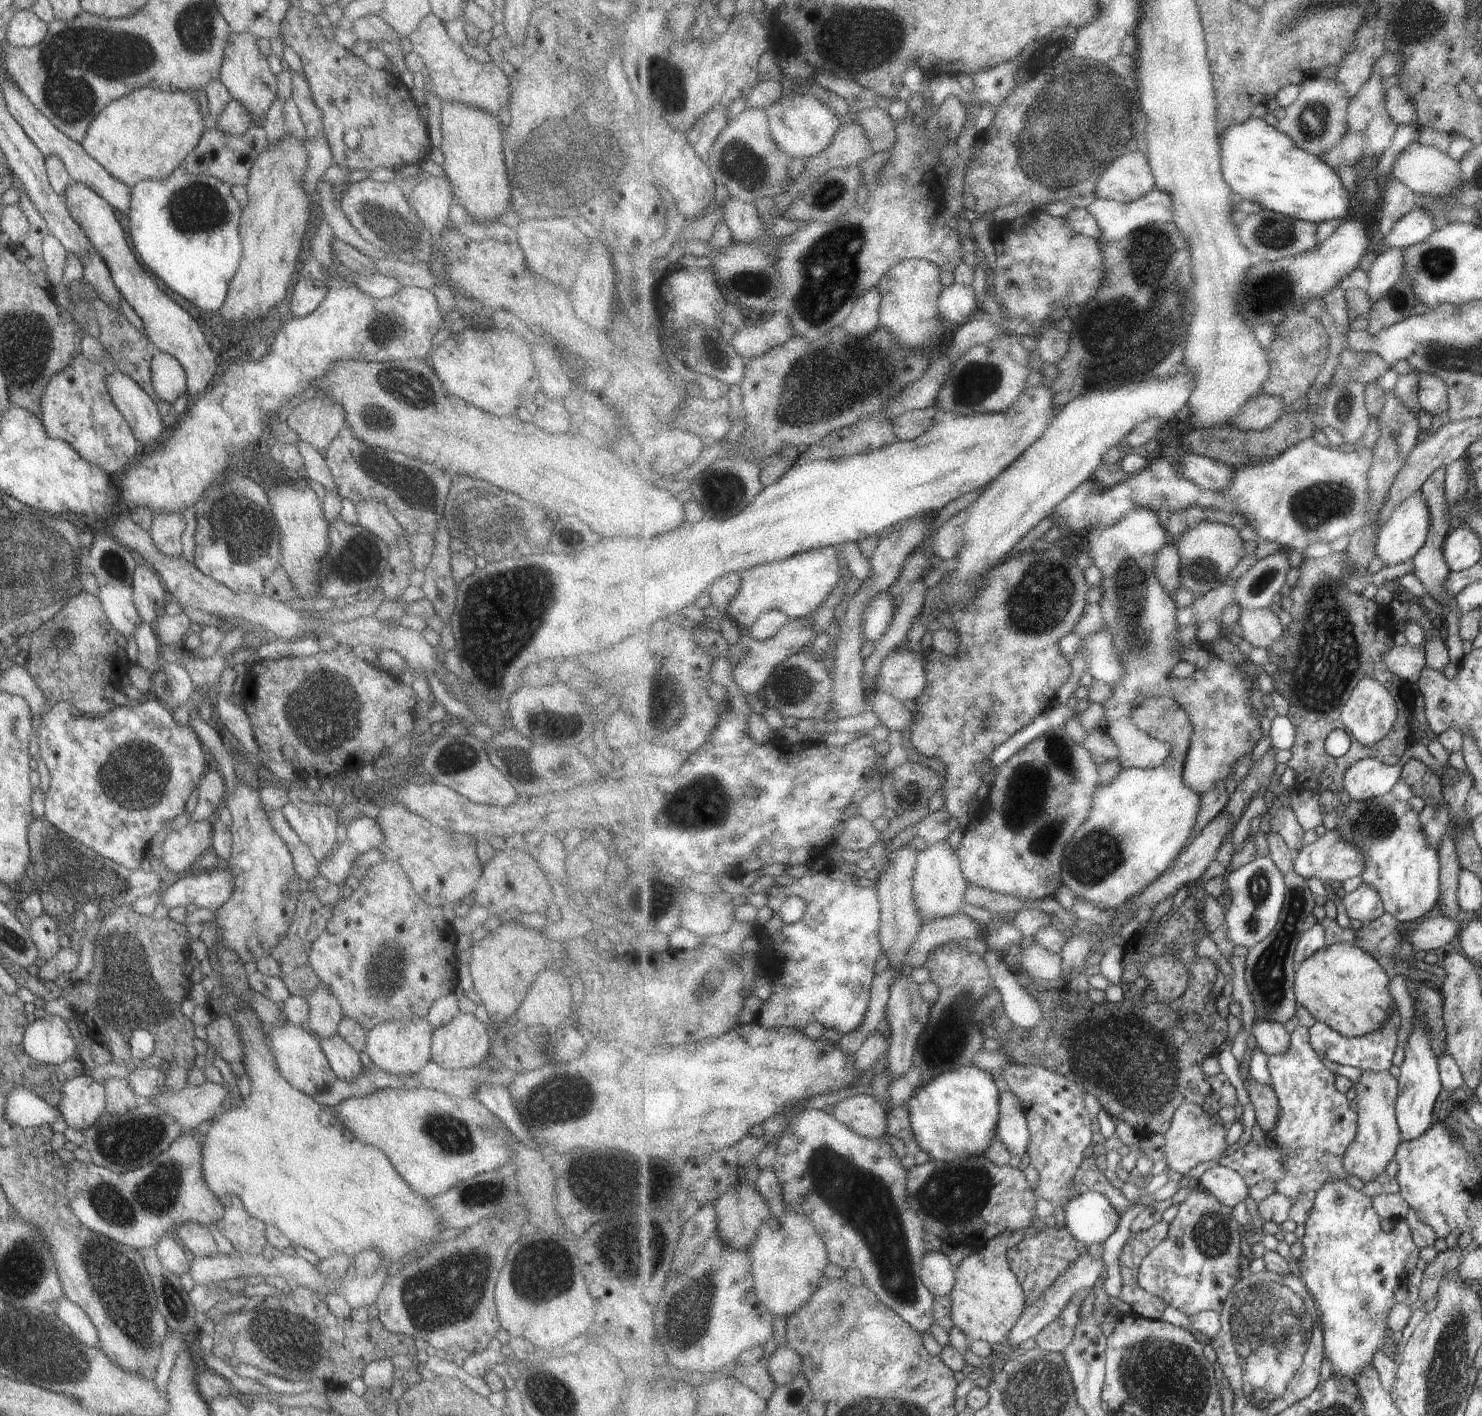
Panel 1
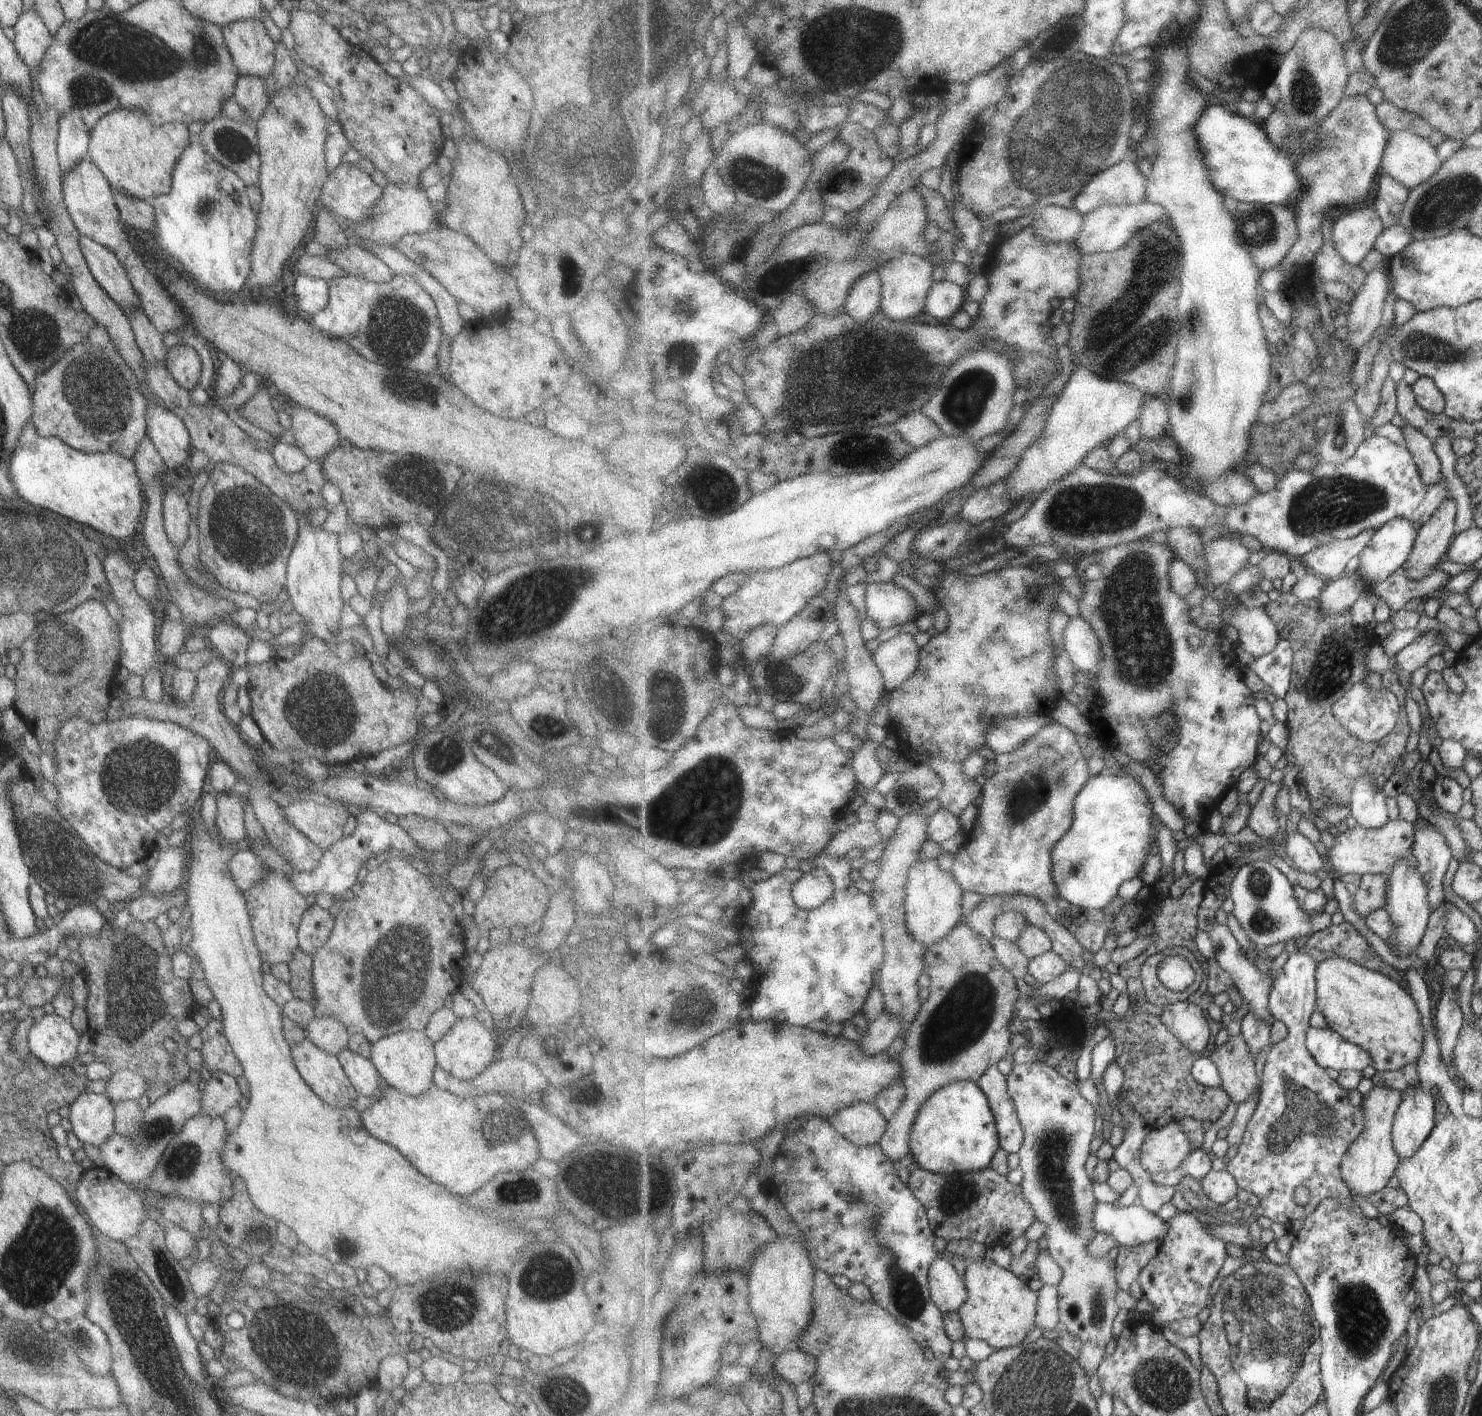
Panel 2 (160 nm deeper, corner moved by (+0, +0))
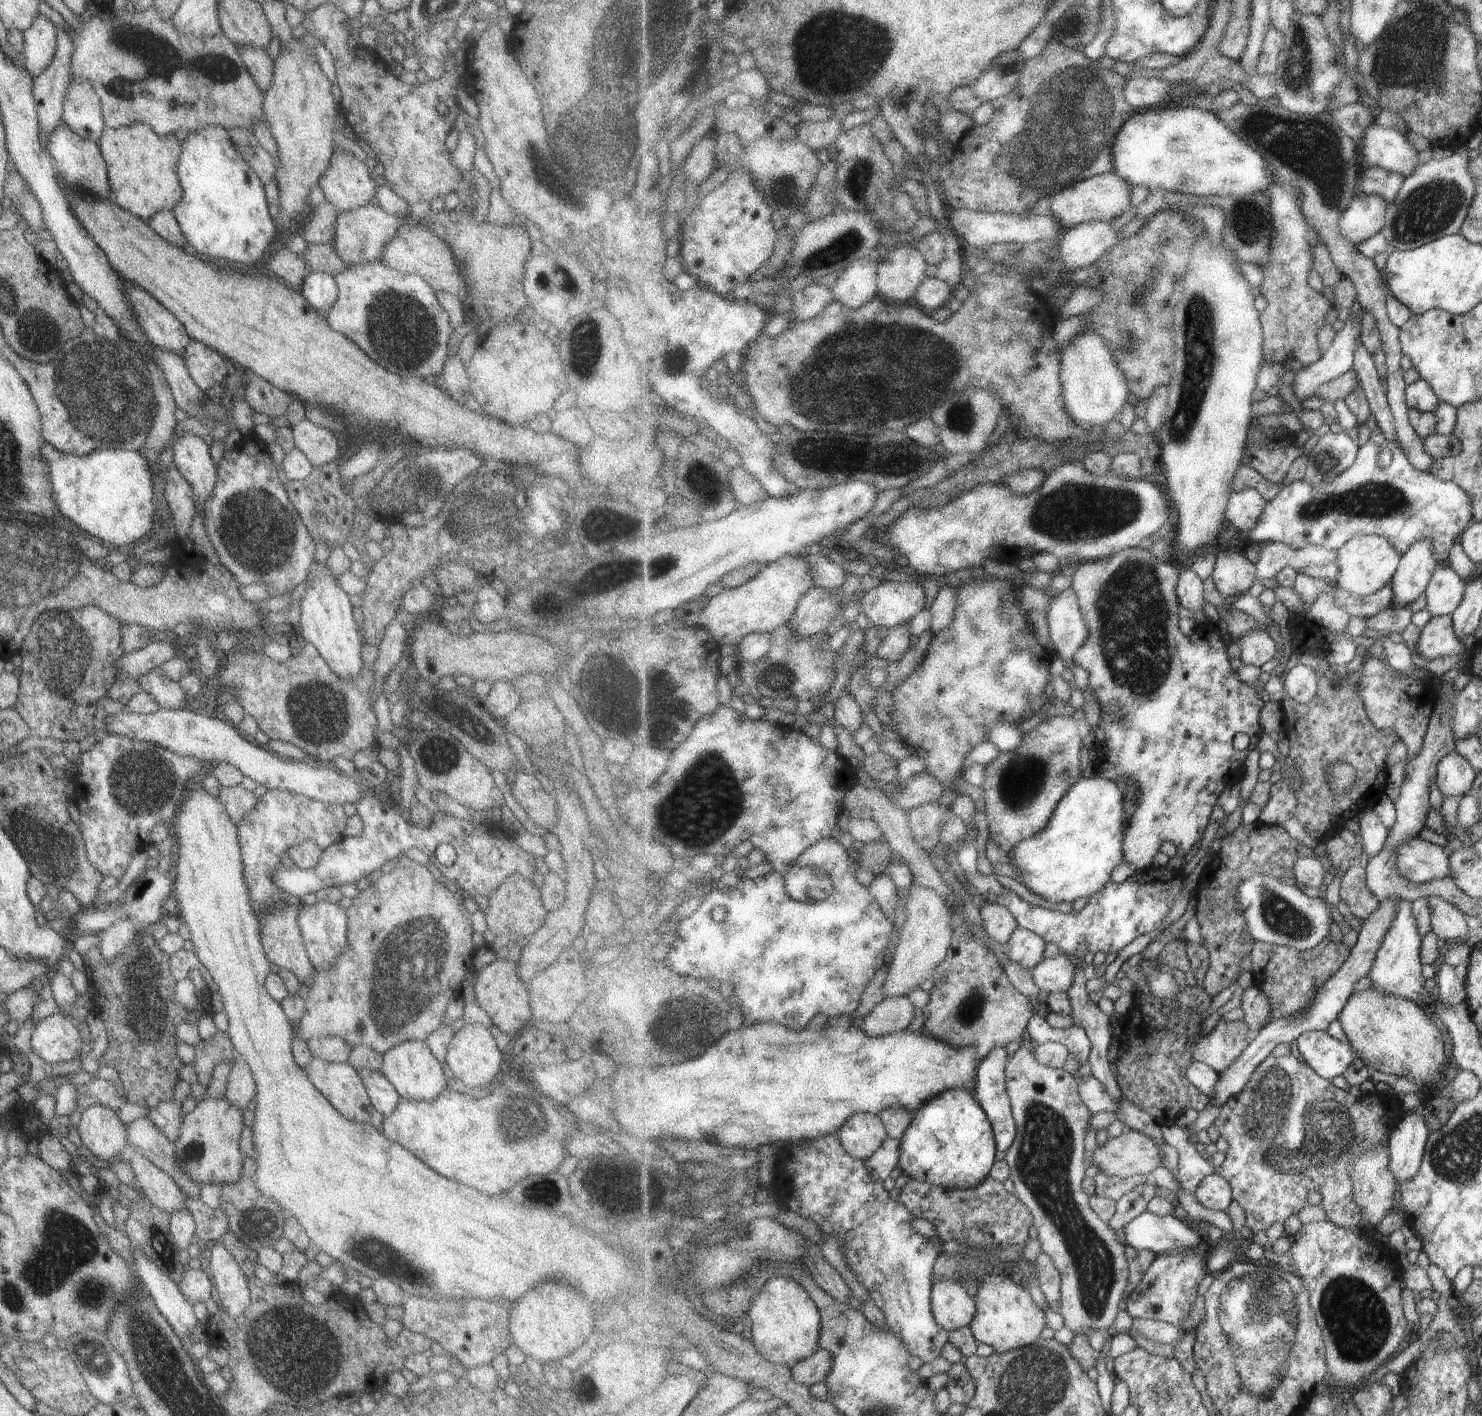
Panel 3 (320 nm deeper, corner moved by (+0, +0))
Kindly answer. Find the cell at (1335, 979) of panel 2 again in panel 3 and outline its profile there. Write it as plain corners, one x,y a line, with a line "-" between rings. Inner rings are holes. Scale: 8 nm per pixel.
1369,988
1350,998
1339,1021
1356,1049
1357,1058
1372,1070
1402,1076
1409,1081
1417,1080
1425,1086
1437,1084
1439,1088
1455,1072
1452,1058
1445,1052
1447,1046
1443,1042
1441,1030
1415,1001

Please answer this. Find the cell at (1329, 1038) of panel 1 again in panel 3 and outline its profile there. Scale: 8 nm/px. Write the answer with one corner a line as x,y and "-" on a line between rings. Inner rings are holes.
1327,1031
1304,1032
1296,1038
1296,1044
1303,1061
1325,1080
1342,1076
1357,1059
1351,1044
1340,1042

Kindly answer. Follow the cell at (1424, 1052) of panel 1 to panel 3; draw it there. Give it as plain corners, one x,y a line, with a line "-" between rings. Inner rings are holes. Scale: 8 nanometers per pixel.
1412,1111
1405,1114
1392,1130
1388,1142
1389,1166
1400,1189
1399,1183
1414,1179
1420,1172
1431,1133
1425,1120

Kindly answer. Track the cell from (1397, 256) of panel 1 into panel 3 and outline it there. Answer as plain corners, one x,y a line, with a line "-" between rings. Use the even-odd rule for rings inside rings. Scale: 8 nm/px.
1362,308
1362,314
1355,321
1347,320
1347,324
1336,334
1332,347
1321,359
1295,373
1290,390
1300,404
1315,395
1321,385
1353,369
1365,311

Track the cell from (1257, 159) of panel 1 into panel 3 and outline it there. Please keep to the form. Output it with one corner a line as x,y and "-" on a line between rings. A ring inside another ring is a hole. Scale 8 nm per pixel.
1194,107
1139,110
1124,124
1113,145
1114,170
1132,186
1195,196
1244,197
1274,184
1266,158
1213,111

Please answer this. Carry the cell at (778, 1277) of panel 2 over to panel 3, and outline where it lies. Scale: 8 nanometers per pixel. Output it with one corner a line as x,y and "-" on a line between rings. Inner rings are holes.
772,1277
753,1298
748,1312
752,1341
761,1356
769,1362
793,1368
802,1360
813,1356
820,1348
822,1316
816,1301
808,1290
796,1280

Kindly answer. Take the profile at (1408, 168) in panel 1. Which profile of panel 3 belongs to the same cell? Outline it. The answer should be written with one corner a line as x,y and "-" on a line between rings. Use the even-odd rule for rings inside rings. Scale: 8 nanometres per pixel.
1375,123
1366,128
1363,136
1357,137
1362,138
1362,163
1364,165
1383,167
1390,171
1401,173
1404,177
1413,174
1413,171
1421,165
1417,160
1419,151
1415,150
1415,146
1411,146
1406,134
1397,129
1388,129

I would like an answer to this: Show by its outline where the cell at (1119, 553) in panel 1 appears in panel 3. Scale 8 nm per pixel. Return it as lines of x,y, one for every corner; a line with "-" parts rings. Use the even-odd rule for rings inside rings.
1134,547
1128,550
1127,553
1119,556
1117,560
1112,558
1097,559
1096,561
1084,561
1081,562
1080,567
1074,572
1072,576
1072,587
1076,590
1080,605
1082,606
1090,635
1086,640
1086,643
1076,652
1073,661
1077,662
1089,676
1089,687
1094,692
1095,698
1098,702
1107,703
1111,705
1114,710
1111,715
1106,713
1101,714
1099,722
1099,736
1100,741
1095,750
1097,750
1097,759
1094,761
1095,774
1102,779
1107,779
1121,785
1124,785
1125,781
1133,781
1140,793
1140,796
1136,800
1136,809
1129,817
1129,824
1126,826
1127,836
1124,838
1124,858
1135,867
1136,872
1146,871
1153,867
1153,858
1159,854
1161,846
1165,840
1170,841
1176,848
1175,856
1177,858
1185,858
1195,846
1199,845
1201,838
1203,838
1203,832
1207,830
1209,822
1211,820
1211,812
1215,810
1217,806
1217,800
1221,796
1221,792
1229,786
1235,786
1235,784
1243,780
1243,772
1245,768
1245,758
1249,756
1249,750
1251,750
1253,743
1250,747
1243,751
1237,750
1233,746
1233,740
1237,734
1247,734
1252,738
1253,742
1258,739
1262,734
1262,724
1260,723
1260,714
1264,704
1259,696
1255,692
1253,685
1245,684
1239,680
1237,672
1231,668
1229,664
1229,656
1227,656
1227,646
1223,644
1223,640
1219,638
1217,642
1217,627
1213,628
1215,632
1215,644
1219,646
1213,646
1209,638
1205,636
1193,636
1187,638
1187,634
1183,634
1185,629
1181,629
1179,626
1179,610
1180,600
1178,595
1178,582
1180,579
1181,566
1173,564
1171,562
1164,562
1162,558
1148,552
1147,549
1141,547

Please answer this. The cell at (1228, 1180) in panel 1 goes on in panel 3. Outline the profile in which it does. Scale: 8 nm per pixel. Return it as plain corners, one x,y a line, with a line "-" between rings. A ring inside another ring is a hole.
1221,1175
1207,1176
1196,1188
1194,1196
1204,1207
1227,1212
1234,1200
1232,1184

